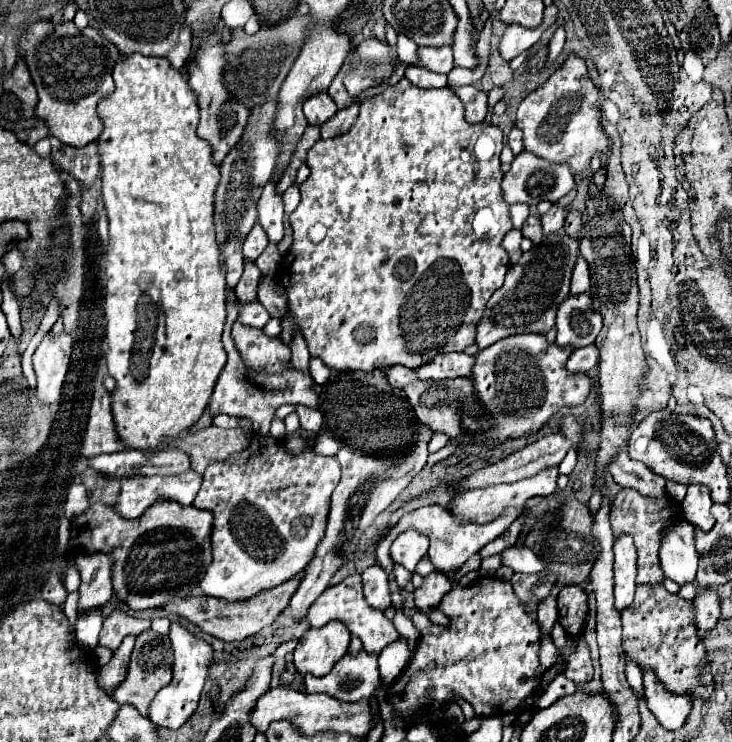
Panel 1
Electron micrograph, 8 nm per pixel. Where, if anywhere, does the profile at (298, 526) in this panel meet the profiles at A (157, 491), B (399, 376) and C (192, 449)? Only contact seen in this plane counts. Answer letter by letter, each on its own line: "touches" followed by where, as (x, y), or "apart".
A: touches (197, 491)
B: apart
C: touches (229, 457)

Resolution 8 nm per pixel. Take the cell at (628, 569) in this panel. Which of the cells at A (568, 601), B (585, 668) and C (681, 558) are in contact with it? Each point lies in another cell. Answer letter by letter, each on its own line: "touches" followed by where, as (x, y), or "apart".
A: apart
B: apart
C: apart

